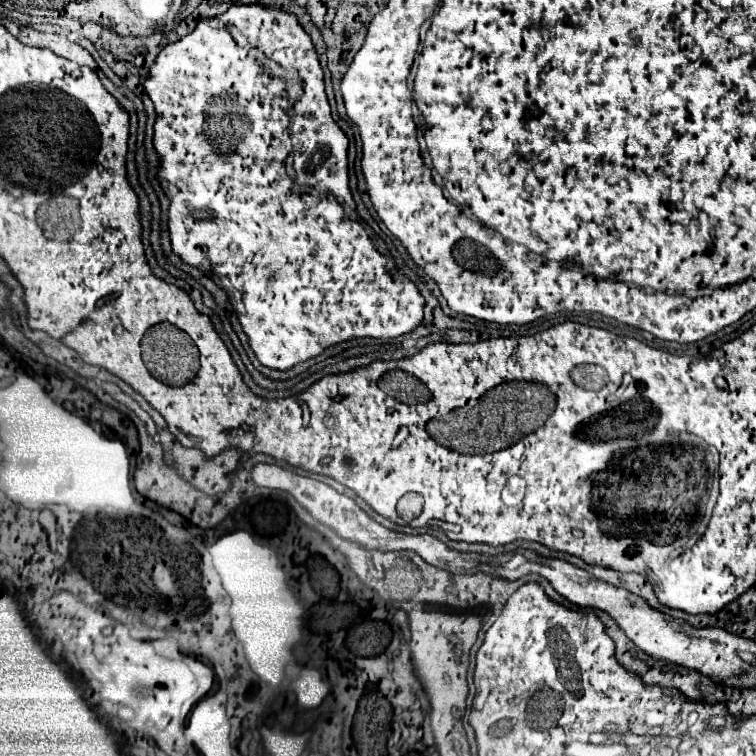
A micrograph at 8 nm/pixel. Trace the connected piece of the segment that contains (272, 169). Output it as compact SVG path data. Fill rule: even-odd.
M258 3L252 5L232 5L226 13L218 17L198 19L196 29L188 35L188 39L178 39L168 43L158 57L154 59L152 67L148 69L142 87L146 95L152 99L156 109L156 123L154 123L154 149L158 153L160 165L156 179L160 181L162 191L166 193L168 205L168 233L172 243L172 253L176 253L186 265L200 269L206 277L210 277L220 289L226 291L228 301L238 315L242 331L248 335L250 349L254 351L256 359L270 369L288 371L294 365L318 357L324 349L344 343L356 337L374 337L374 339L392 339L404 333L414 331L424 319L424 297L420 295L418 287L398 271L394 259L384 257L374 247L374 239L370 237L372 231L360 219L356 211L356 203L350 191L350 177L348 177L348 137L338 127L338 123L330 115L330 105L324 93L324 73L318 63L316 49L312 45L310 35L298 23L298 17L284 11L262 7ZM276 67L282 69L298 69L302 75L302 95L290 95L290 81L286 77L276 75Z

